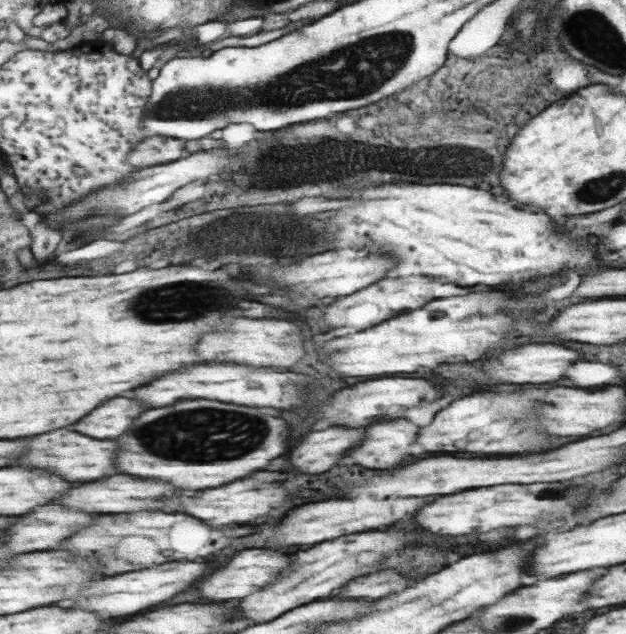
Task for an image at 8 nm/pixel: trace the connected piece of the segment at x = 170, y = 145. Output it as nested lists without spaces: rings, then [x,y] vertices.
[[[163,135],[144,138],[139,146],[139,166],[179,160],[183,148],[183,142],[177,138],[165,138]]]

